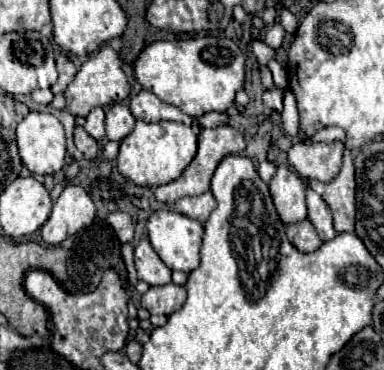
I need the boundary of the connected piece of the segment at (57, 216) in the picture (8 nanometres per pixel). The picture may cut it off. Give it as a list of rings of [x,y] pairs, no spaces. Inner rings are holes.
[[[70,184],[62,190],[58,200],[54,202],[50,218],[40,228],[40,236],[46,244],[58,246],[62,240],[90,226],[94,216],[96,216],[96,208],[88,192],[80,186]]]

